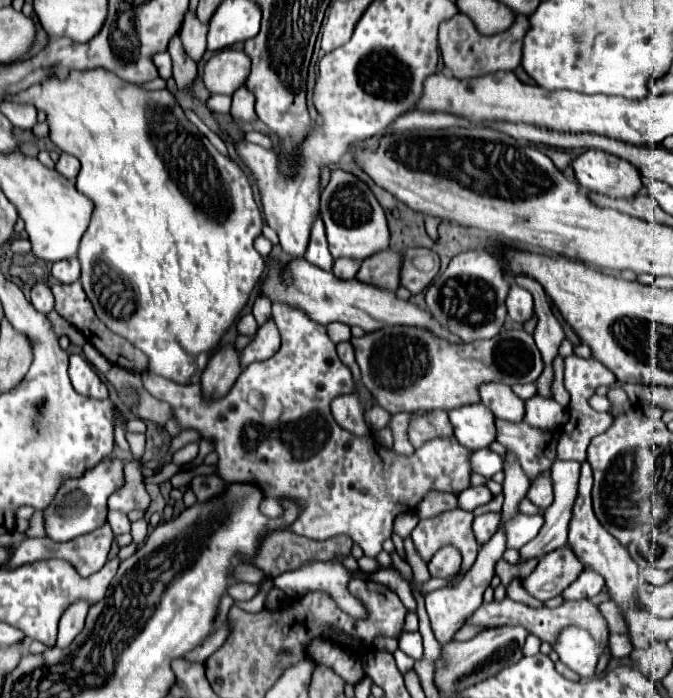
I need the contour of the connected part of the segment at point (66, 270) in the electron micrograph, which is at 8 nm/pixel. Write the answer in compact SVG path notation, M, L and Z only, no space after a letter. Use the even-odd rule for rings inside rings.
M69 258L69 260L55 262L51 274L63 284L73 284L73 282L79 280L79 260L77 258Z

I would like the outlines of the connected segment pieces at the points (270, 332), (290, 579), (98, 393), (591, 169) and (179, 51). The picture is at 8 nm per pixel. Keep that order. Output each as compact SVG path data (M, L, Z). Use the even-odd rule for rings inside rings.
M267 320L259 330L255 340L245 348L243 356L241 356L241 368L245 368L249 362L255 360L265 360L271 358L281 346L281 336L277 326L273 324L273 320Z
M313 562L313 564L305 564L299 570L285 572L283 576L273 578L275 586L291 598L299 598L299 596L305 596L307 592L321 590L331 594L335 602L349 616L363 618L365 608L361 606L359 600L355 600L347 592L349 580L351 580L351 570L347 570L343 564L337 564L337 562Z
M73 354L69 358L69 378L73 388L83 396L91 396L99 400L105 400L109 396L107 386L101 382L97 372L91 368L91 364L83 356Z
M585 150L573 160L573 170L581 188L611 198L631 198L643 186L633 164L603 150Z
M175 34L175 36L171 38L167 52L169 52L171 58L173 58L173 78L175 78L177 86L179 86L179 90L183 90L183 88L187 88L187 86L193 82L193 78L197 76L197 64L195 64L195 60L183 50L183 44L181 44L179 34Z

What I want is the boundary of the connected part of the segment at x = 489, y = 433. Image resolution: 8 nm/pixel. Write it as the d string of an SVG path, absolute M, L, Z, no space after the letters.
M469 404L449 412L455 438L471 450L487 448L495 440L495 416L483 404Z

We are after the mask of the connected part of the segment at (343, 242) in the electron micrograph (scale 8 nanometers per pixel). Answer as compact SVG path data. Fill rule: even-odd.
M331 170L331 180L327 188L321 192L321 218L325 222L329 250L333 258L355 258L365 260L385 248L389 248L389 228L385 220L385 212L369 186L359 180L355 174L345 170Z

